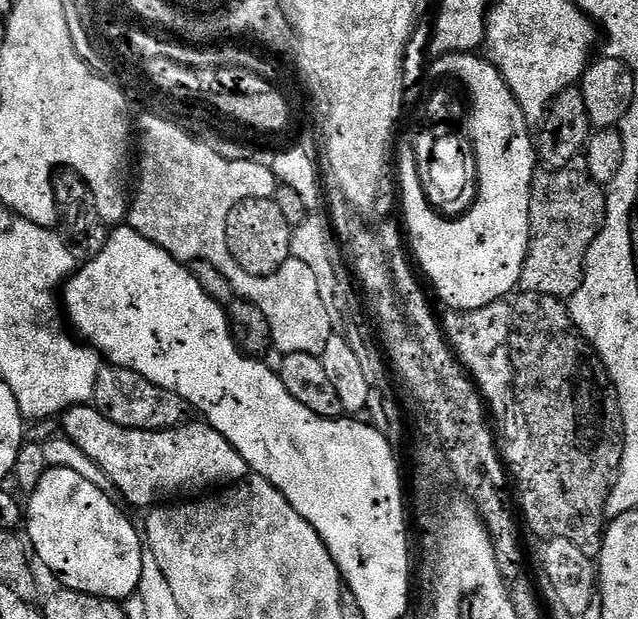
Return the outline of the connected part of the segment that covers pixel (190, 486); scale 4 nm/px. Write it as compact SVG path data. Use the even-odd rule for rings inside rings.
M95 406L72 408L69 416L75 419L75 424L68 426L66 435L82 448L86 457L92 456L101 464L135 504L195 498L224 486L234 486L249 472L246 458L235 449L236 441L211 422L184 422L178 428L158 430L127 428Z

